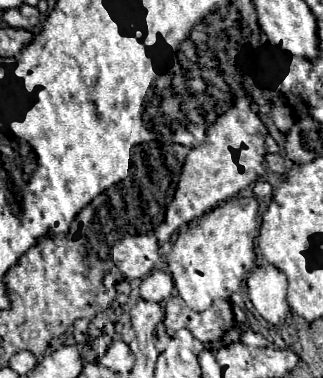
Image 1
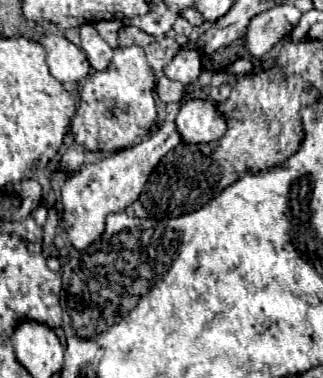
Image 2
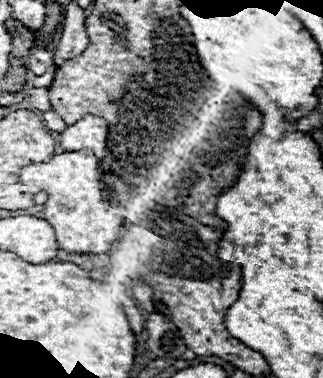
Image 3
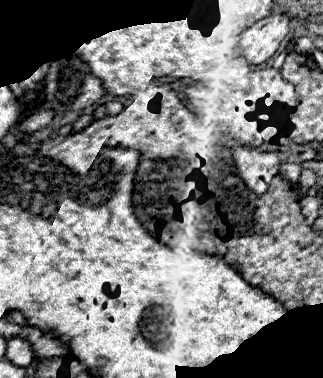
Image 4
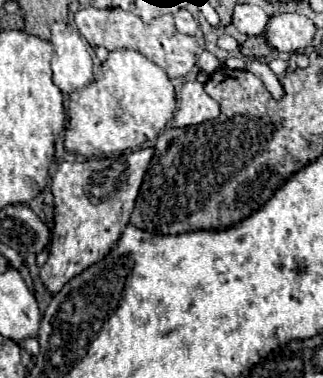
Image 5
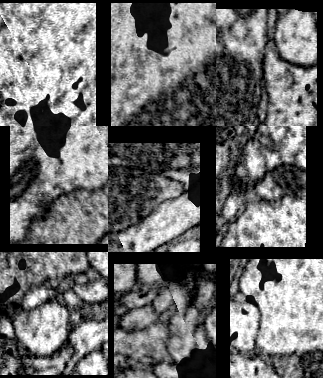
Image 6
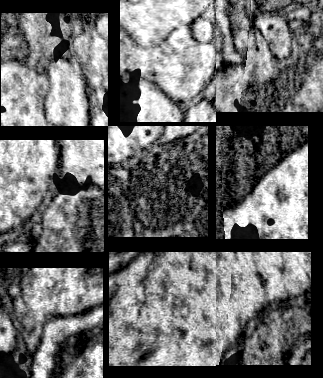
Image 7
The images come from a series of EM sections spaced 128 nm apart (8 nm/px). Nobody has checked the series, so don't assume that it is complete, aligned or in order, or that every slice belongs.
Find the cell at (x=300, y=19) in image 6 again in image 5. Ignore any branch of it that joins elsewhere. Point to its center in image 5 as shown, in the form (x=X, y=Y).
(x=4, y=300)

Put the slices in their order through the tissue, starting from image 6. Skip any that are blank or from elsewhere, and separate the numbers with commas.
6, 2, 1, 4, 5, 7, 3

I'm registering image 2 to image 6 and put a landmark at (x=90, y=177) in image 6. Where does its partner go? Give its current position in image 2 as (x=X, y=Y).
(x=238, y=191)

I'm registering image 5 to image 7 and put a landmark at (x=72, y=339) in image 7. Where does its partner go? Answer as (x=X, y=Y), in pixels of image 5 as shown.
(x=79, y=306)

